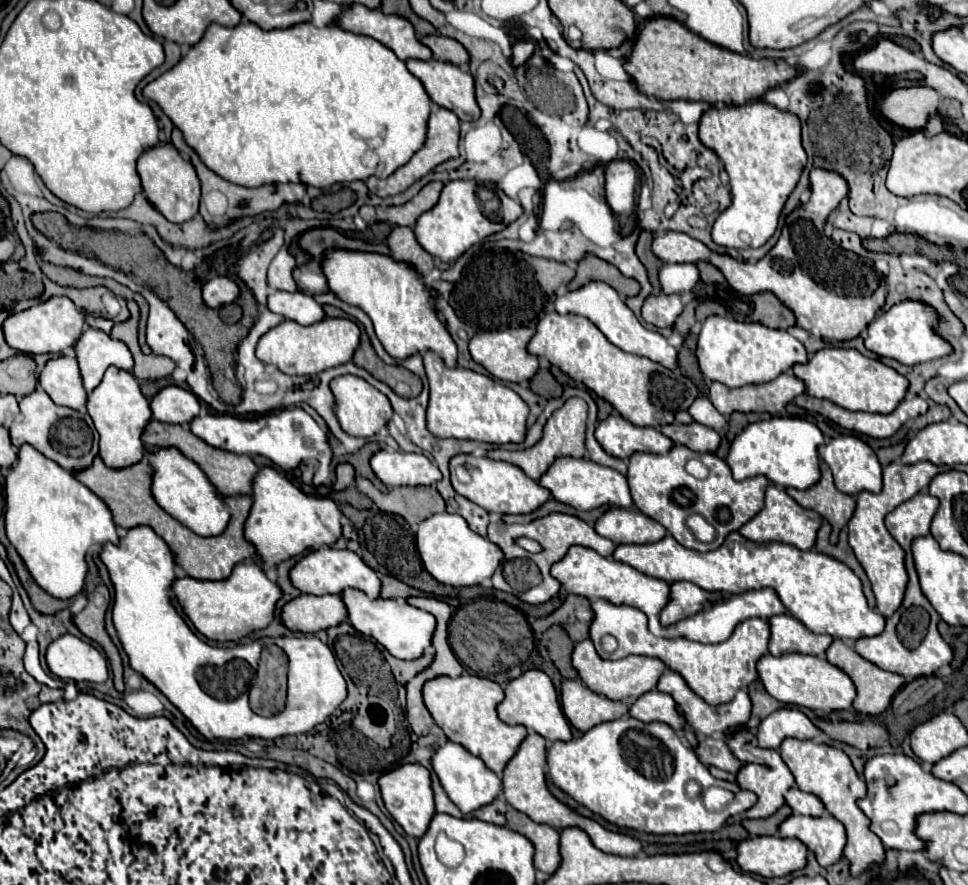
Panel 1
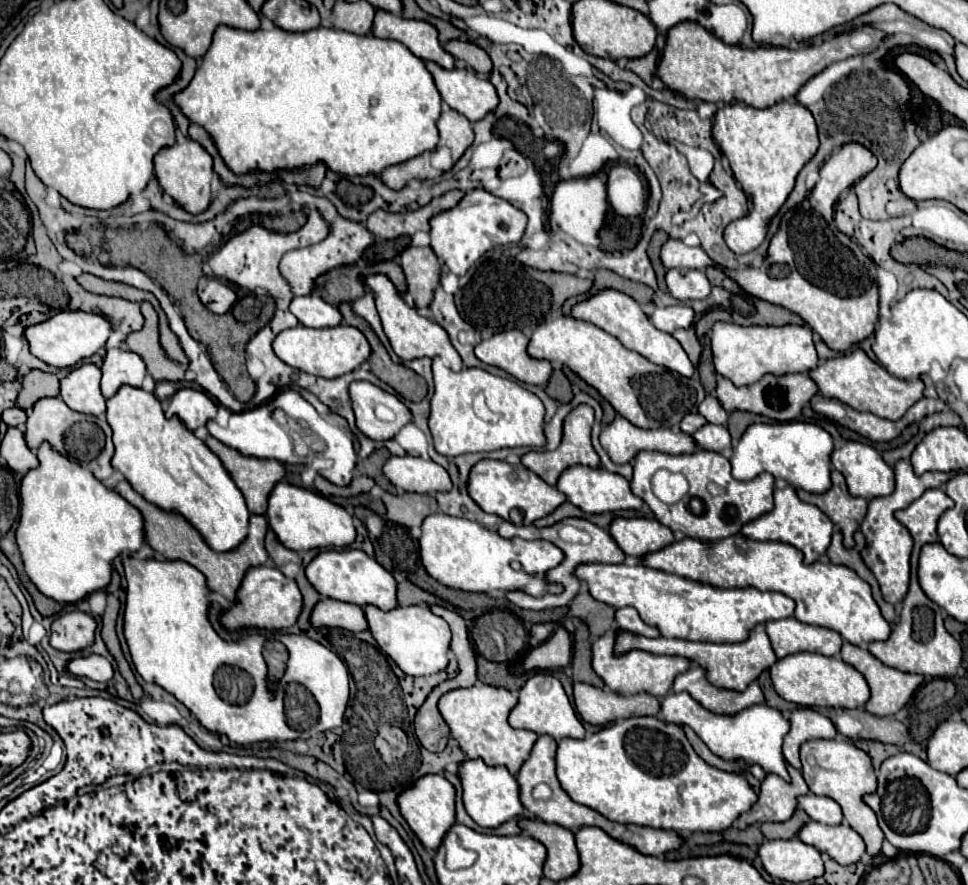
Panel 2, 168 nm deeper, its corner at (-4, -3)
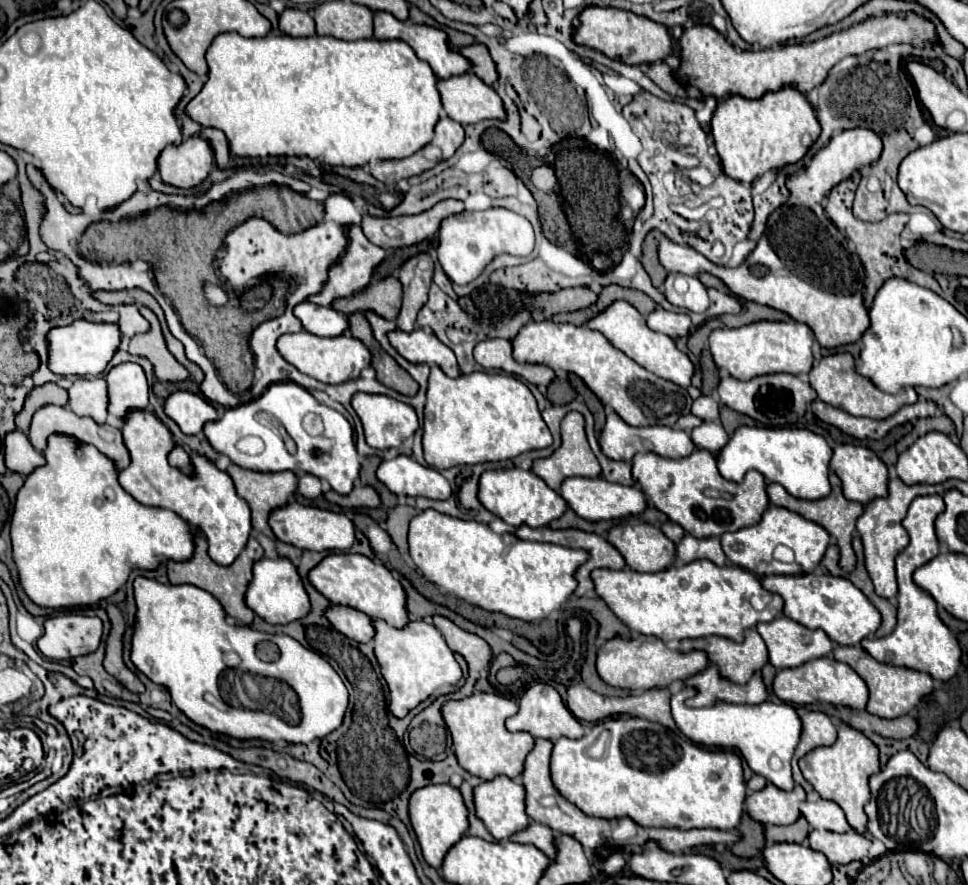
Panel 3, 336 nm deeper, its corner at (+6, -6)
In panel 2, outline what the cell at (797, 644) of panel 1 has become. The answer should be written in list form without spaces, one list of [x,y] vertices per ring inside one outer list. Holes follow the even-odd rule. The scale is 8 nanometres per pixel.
[[[795,618],[767,622],[767,636],[777,658],[785,658],[797,652],[819,652],[825,656],[837,656],[843,646],[843,638],[835,630],[803,624]]]

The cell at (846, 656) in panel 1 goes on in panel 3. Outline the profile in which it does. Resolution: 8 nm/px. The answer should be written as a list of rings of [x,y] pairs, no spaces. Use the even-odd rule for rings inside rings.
[[[851,645],[851,647],[835,647],[833,649],[833,657],[845,665],[849,665],[869,687],[869,701],[867,701],[867,711],[871,715],[877,715],[881,719],[895,719],[901,717],[905,713],[909,713],[915,703],[923,697],[929,695],[935,687],[931,675],[921,673],[921,671],[913,671],[913,669],[905,669],[905,667],[893,667],[893,665],[885,665],[875,661],[861,645]]]

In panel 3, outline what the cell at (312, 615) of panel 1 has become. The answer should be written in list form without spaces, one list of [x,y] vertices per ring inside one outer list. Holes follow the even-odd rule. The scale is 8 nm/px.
[[[331,605],[325,611],[327,621],[333,625],[333,629],[337,629],[339,633],[343,633],[345,637],[359,641],[359,643],[369,643],[373,639],[373,627],[371,627],[371,619],[351,607],[343,607],[343,605]]]

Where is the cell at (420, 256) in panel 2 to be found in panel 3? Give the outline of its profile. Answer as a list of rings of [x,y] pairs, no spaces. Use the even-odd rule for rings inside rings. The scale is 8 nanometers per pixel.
[[[415,255],[407,259],[399,269],[399,281],[403,285],[403,307],[397,317],[397,325],[403,331],[415,329],[415,317],[427,301],[427,291],[433,279],[433,259],[429,255]]]

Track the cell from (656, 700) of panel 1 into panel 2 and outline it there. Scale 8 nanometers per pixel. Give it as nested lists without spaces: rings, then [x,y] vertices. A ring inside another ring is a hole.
[[[669,692],[661,702],[659,718],[679,726],[685,726],[685,724],[691,726],[697,732],[697,736],[711,748],[711,752],[725,760],[743,758],[751,764],[759,764],[765,772],[777,774],[783,780],[791,782],[787,772],[787,760],[781,752],[783,738],[789,732],[791,724],[789,724],[789,718],[785,718],[783,712],[777,708],[771,708],[767,704],[755,704],[737,714],[713,714],[707,708],[703,708],[697,700],[693,700],[689,692],[679,692],[679,694]]]

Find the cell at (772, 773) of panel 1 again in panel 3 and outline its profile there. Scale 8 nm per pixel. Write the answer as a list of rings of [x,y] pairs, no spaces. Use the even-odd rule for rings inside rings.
[[[767,783],[761,791],[745,797],[745,809],[753,821],[763,825],[791,825],[799,817],[799,805],[805,801],[805,791],[795,785],[793,791],[781,791]]]

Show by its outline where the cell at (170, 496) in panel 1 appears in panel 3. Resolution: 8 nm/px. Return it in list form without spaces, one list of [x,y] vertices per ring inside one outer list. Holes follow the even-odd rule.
[[[129,409],[121,419],[119,431],[131,459],[129,467],[119,471],[119,485],[141,505],[171,509],[187,523],[201,529],[209,543],[209,557],[219,565],[231,565],[251,533],[249,505],[235,493],[231,477],[203,455],[191,455],[191,475],[171,467],[167,457],[175,449],[173,433],[151,411]]]

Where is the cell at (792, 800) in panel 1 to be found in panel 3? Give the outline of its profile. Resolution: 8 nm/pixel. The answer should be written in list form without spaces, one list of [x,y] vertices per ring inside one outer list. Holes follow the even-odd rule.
[[[817,799],[813,803],[803,801],[801,815],[807,819],[807,823],[813,829],[825,829],[825,831],[835,831],[835,833],[845,833],[851,829],[849,823],[845,821],[841,807],[827,799]]]

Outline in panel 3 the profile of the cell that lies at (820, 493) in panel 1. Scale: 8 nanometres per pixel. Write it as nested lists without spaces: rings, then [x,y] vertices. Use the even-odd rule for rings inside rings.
[[[833,471],[829,473],[829,481],[831,481],[831,493],[827,497],[823,497],[823,499],[817,499],[817,501],[797,499],[793,495],[789,495],[779,483],[769,483],[767,485],[767,495],[769,495],[769,501],[773,505],[789,507],[791,511],[797,511],[799,515],[805,515],[805,519],[813,519],[815,523],[821,523],[821,527],[825,527],[829,531],[829,535],[833,539],[837,539],[837,545],[841,549],[841,565],[845,567],[845,571],[851,571],[853,565],[855,565],[855,553],[851,549],[851,537],[853,537],[853,531],[855,531],[855,521],[863,513],[863,505],[857,503],[857,501],[849,501],[849,499],[843,497],[843,493],[841,493],[841,481],[839,481],[839,477]]]

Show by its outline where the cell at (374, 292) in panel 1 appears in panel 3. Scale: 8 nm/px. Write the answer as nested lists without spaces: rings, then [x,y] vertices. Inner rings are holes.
[[[401,329],[387,333],[389,343],[397,349],[401,357],[405,357],[409,363],[435,363],[443,369],[445,375],[457,377],[459,367],[453,351],[443,345],[431,331],[427,329],[413,329],[411,333],[405,333]]]

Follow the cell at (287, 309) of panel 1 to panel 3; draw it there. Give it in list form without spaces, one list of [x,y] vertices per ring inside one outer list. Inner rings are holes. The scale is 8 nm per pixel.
[[[303,301],[293,307],[293,315],[301,321],[303,329],[319,337],[337,337],[347,331],[347,317],[333,311],[331,307],[321,307]]]

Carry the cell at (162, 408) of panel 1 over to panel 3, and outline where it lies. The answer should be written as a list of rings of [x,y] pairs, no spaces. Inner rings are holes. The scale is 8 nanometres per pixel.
[[[177,391],[169,395],[163,409],[165,415],[171,417],[187,435],[199,433],[203,423],[215,421],[219,417],[215,407],[207,399],[189,391]]]

